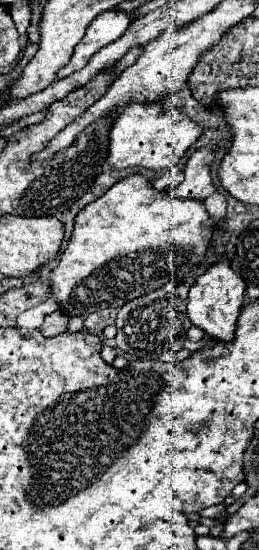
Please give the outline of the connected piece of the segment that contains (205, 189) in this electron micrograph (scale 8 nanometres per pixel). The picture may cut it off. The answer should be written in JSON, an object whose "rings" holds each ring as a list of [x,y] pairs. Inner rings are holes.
{"rings":[[[215,146],[199,148],[185,166],[185,180],[173,188],[173,194],[179,198],[199,198],[205,200],[215,192],[211,180],[211,164],[215,160]]]}

